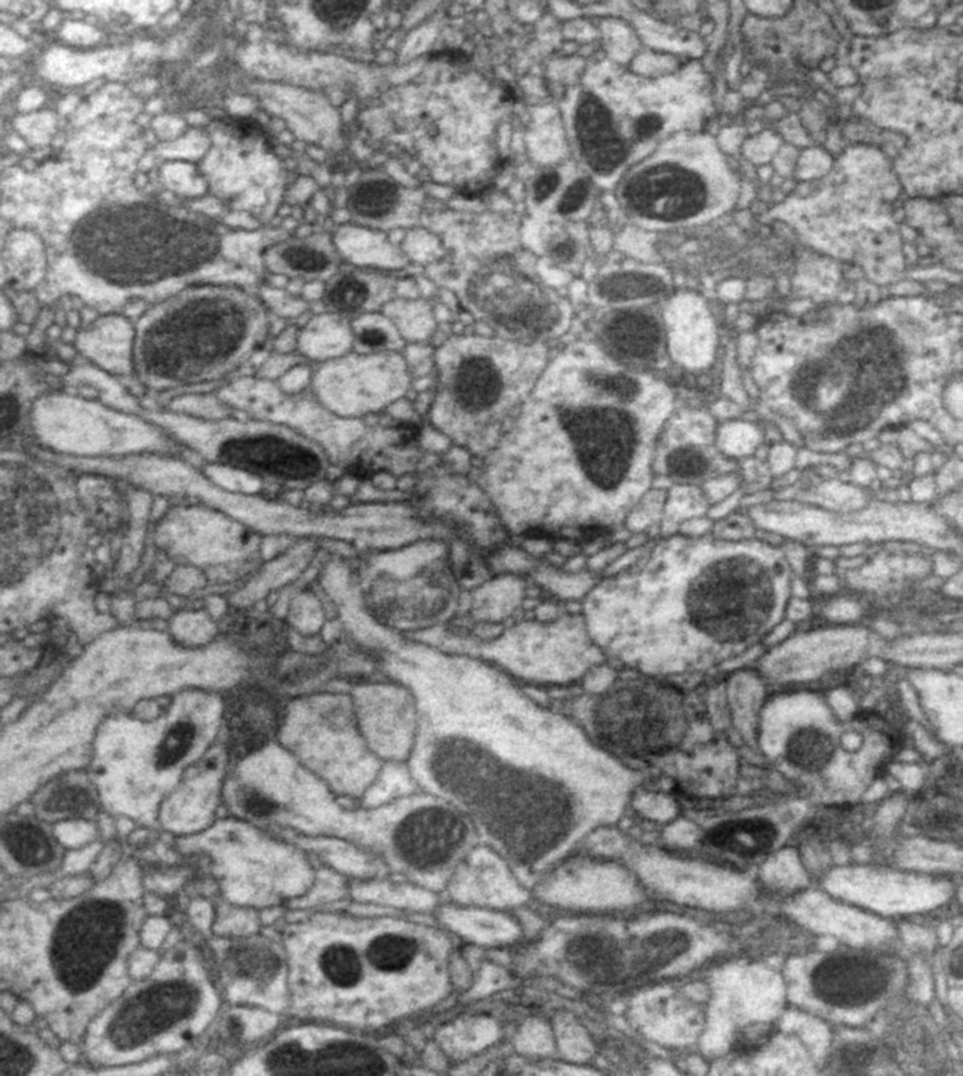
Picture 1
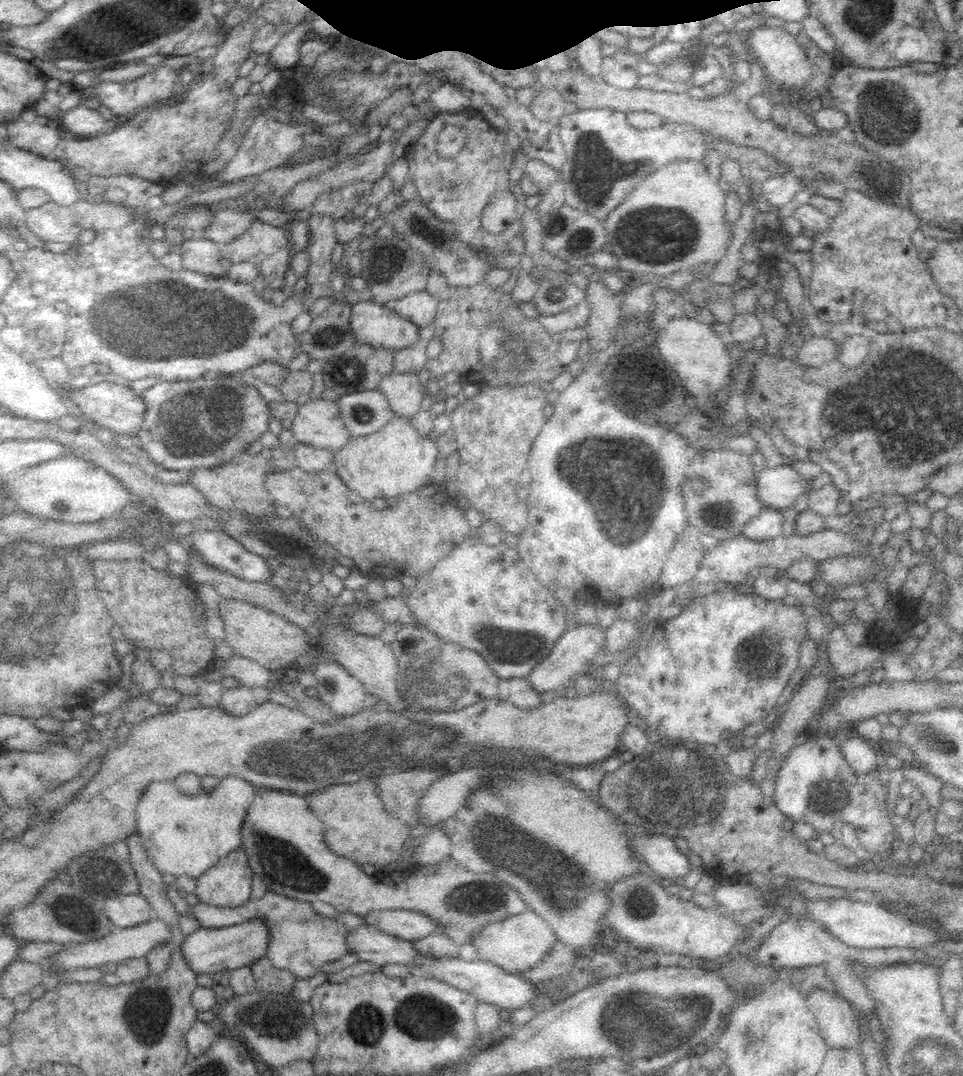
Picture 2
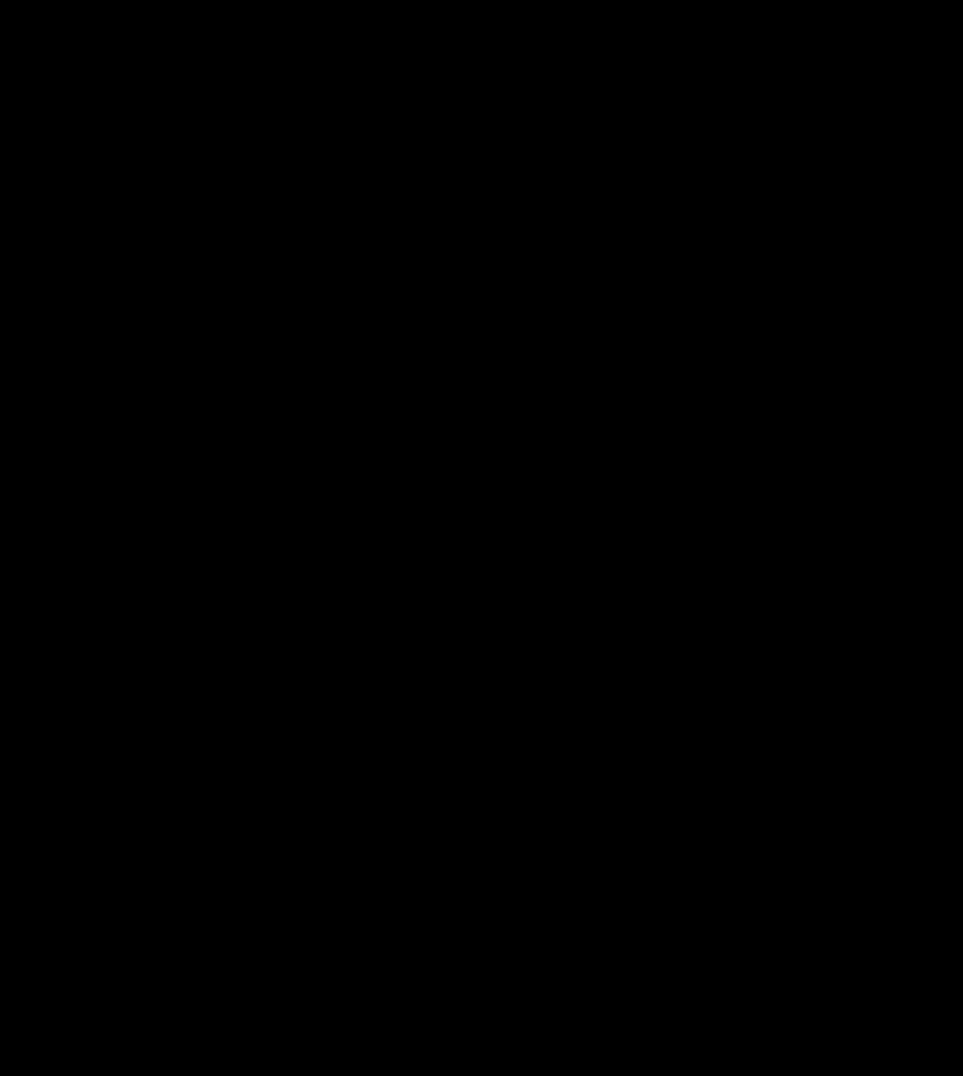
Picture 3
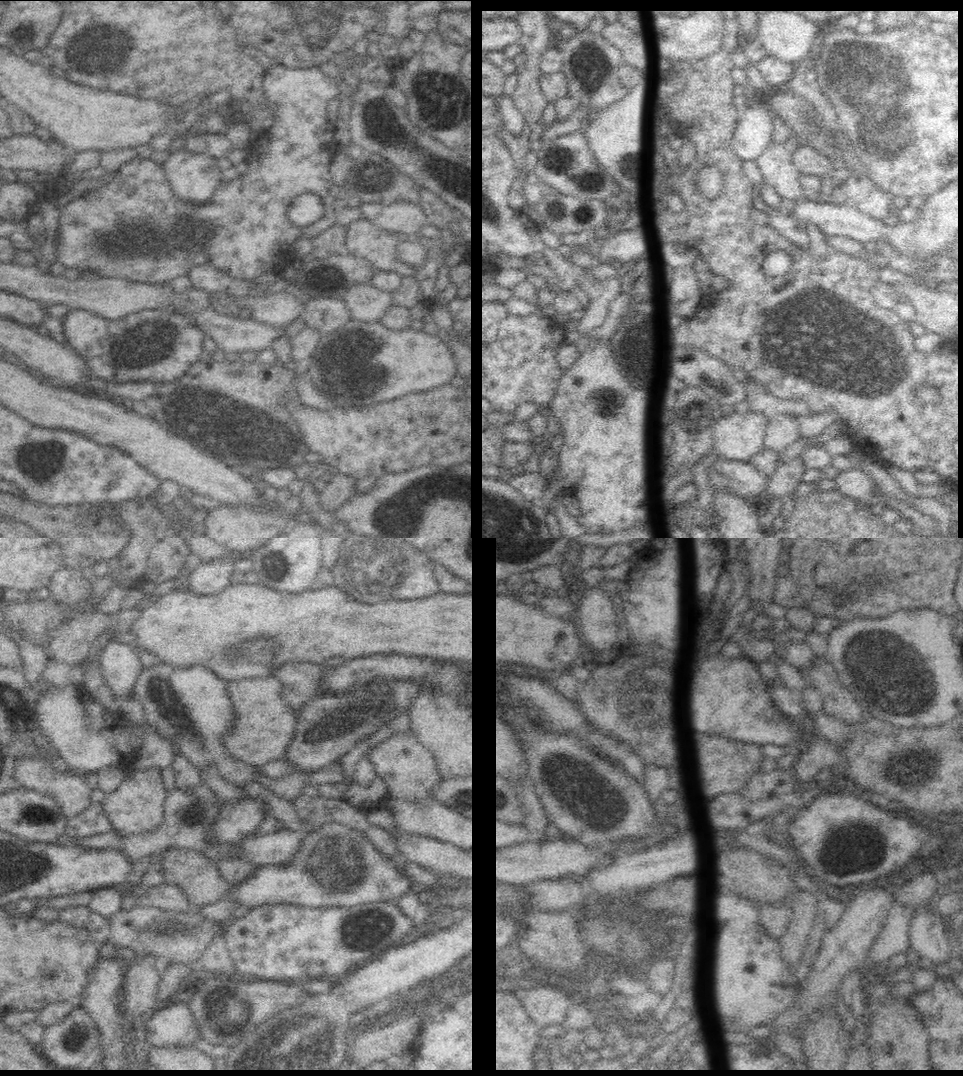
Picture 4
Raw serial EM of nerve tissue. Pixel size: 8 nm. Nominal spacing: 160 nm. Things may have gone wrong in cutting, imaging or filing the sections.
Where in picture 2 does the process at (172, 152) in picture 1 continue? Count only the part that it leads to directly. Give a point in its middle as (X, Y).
(230, 224)

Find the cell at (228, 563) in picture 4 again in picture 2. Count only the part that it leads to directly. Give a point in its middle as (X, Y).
(243, 700)

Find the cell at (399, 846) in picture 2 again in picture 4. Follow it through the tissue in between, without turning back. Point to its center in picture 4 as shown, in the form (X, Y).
(263, 723)

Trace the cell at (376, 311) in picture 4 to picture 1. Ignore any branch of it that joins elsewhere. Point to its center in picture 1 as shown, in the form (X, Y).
(415, 320)

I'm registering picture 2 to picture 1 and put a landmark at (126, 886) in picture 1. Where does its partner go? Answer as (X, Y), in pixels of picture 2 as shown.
(188, 962)

